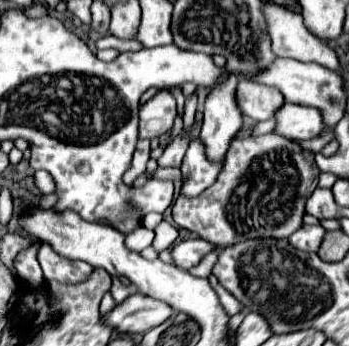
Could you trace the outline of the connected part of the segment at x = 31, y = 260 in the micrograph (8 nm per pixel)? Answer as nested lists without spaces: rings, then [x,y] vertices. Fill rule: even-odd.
[[[35,242],[29,250],[23,250],[17,256],[17,272],[19,272],[21,280],[29,282],[33,286],[43,282],[43,272],[41,272],[41,266],[37,262],[37,248],[39,248],[39,242]]]

